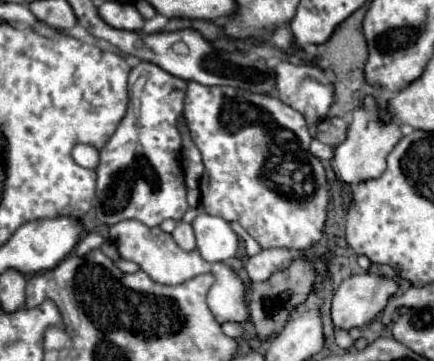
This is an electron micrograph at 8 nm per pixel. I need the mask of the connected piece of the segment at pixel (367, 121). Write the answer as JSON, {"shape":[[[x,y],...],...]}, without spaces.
{"shape":[[[368,96],[360,108],[352,112],[352,122],[346,132],[346,140],[334,148],[332,156],[332,170],[340,182],[346,182],[348,186],[358,186],[360,182],[378,178],[386,170],[386,156],[396,146],[396,142],[402,138],[400,126],[390,122],[382,124],[378,118],[376,102]]]}

